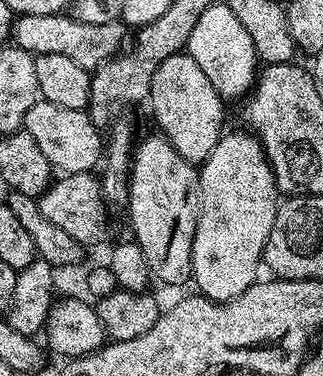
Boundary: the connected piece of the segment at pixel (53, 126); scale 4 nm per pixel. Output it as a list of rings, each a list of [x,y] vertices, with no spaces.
[[[40,97],[25,113],[23,130],[37,141],[37,149],[45,153],[45,161],[51,163],[56,172],[63,175],[94,172],[100,166],[105,150],[105,141],[100,128],[95,127],[87,111],[64,109],[62,105],[53,105],[48,99]]]

